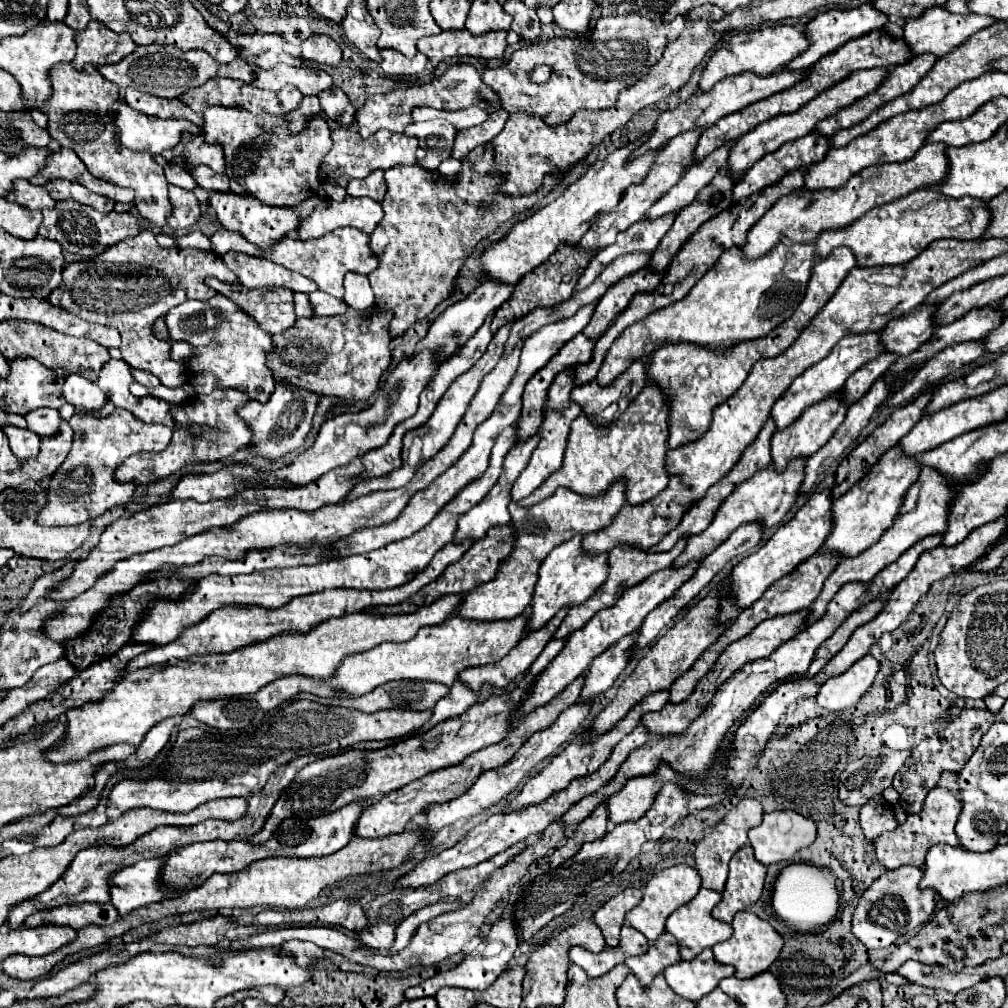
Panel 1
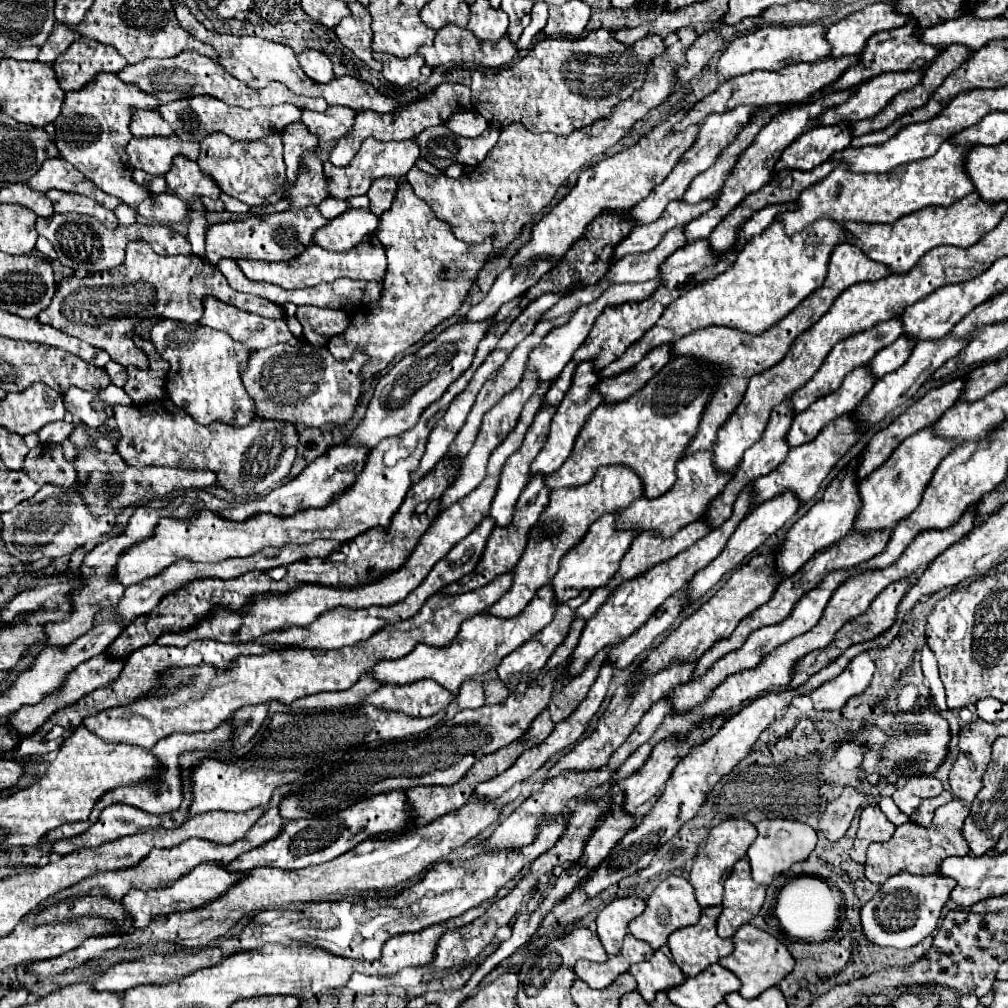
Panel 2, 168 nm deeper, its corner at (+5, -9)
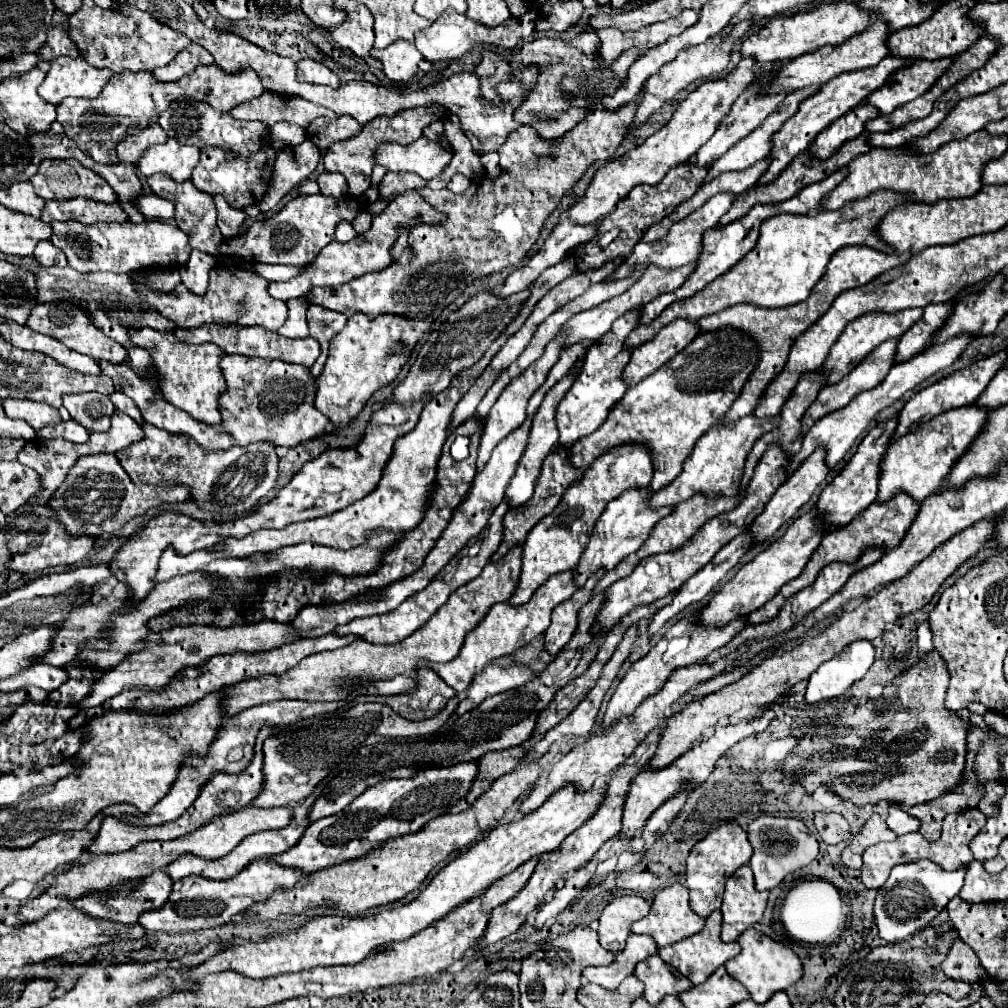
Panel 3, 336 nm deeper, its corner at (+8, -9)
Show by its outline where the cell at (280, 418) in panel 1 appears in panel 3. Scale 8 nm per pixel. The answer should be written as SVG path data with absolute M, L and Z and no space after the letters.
M142 423L144 439L132 443L126 451L118 453L120 465L126 469L136 485L142 483L186 483L192 487L192 499L206 511L224 519L244 517L252 507L276 485L278 455L276 445L270 441L250 443L246 447L232 445L230 449L208 451L196 445L186 435L172 435L152 423Z

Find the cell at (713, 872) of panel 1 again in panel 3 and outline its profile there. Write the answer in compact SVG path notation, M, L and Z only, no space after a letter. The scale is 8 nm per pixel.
M728 823L720 825L718 829L710 831L704 839L700 839L688 859L686 859L686 887L690 889L690 907L694 913L700 917L708 917L714 909L720 907L722 903L722 891L726 879L740 867L746 865L752 857L752 845L748 841L746 829L740 827L738 823Z

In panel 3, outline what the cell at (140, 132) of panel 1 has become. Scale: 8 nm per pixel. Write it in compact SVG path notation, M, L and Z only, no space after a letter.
M168 139L164 145L148 147L136 167L144 177L152 177L154 173L162 171L176 181L186 181L198 163L198 155L200 149L192 145L178 145L176 139Z

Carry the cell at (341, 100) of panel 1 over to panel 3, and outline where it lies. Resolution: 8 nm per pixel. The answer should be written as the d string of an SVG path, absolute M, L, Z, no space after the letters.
M338 115L336 119L328 119L328 117L316 117L308 127L308 139L320 147L322 151L326 151L330 147L330 143L334 141L342 141L348 139L352 135L356 135L360 131L360 123L354 117L348 115Z

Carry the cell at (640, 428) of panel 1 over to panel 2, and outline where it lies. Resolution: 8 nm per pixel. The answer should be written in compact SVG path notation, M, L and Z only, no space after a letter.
M695 357L671 359L643 389L639 389L627 401L613 403L613 405L611 403L599 405L591 413L591 417L587 419L585 427L581 429L569 459L555 473L547 475L545 485L549 489L585 485L593 479L599 465L629 465L643 479L645 497L655 499L655 497L667 493L671 489L671 485L675 483L675 465L685 455L689 443L693 441L695 433L699 431L701 415L703 415L703 411L707 407L707 401L711 399L717 383L719 383L719 377L721 377L719 367L711 365L707 361L699 361Z

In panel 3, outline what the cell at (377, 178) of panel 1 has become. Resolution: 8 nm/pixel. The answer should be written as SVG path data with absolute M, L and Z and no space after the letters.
M386 173L380 183L380 201L392 201L396 195L406 193L408 189L424 187L426 181L416 177L416 173Z

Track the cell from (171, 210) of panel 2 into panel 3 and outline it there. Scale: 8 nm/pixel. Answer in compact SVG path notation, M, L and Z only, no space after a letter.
M144 195L140 201L136 201L140 213L146 219L158 219L158 221L166 221L174 217L174 205L158 195Z

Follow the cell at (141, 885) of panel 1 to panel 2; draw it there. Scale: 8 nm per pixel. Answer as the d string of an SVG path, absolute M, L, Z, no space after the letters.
M205 863L205 865L197 865L191 873L183 875L171 887L151 889L151 891L141 891L141 889L135 889L135 887L129 889L129 893L123 897L123 905L133 919L133 925L137 929L145 929L151 923L153 917L171 915L171 913L179 913L179 911L185 911L185 909L199 909L203 905L209 905L211 901L215 901L223 893L227 893L227 889L237 885L245 875L247 873L235 873L235 871L227 871L225 867Z

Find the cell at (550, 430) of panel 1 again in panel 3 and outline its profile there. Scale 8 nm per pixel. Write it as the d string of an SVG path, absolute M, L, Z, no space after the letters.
M636 309L624 313L624 317L620 317L606 335L602 335L588 347L586 361L580 375L576 377L572 389L566 393L564 401L560 401L556 409L556 425L558 425L560 439L552 449L554 453L560 449L570 449L580 437L596 431L606 421L608 409L616 401L620 401L620 395L626 393L628 387L622 381L622 371L630 359L630 353L624 351L624 339L636 327L636 313L638 313Z

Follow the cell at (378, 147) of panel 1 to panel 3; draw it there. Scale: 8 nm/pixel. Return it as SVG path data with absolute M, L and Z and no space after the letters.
M426 137L410 145L398 145L392 141L380 143L374 151L374 163L388 171L410 171L418 173L424 181L434 179L450 163L452 153L444 145L436 145Z

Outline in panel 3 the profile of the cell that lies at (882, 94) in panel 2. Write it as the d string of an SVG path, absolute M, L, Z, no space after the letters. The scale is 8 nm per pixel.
M948 57L948 61L920 61L920 65L906 65L892 73L886 85L872 91L864 103L874 105L882 115L888 115L896 107L926 93L950 63L952 59Z

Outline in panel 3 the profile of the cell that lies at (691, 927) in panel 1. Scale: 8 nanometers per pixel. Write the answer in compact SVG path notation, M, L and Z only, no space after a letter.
M716 909L712 911L708 917L706 917L706 925L704 927L710 927L710 929L704 929L700 933L694 933L690 937L686 937L684 941L678 941L678 943L672 943L668 947L662 947L658 951L658 955L668 963L672 965L674 969L678 969L684 977L688 977L694 985L700 985L702 981L706 981L716 967L724 965L728 959L736 957L740 953L740 945L738 943L724 943L720 939L720 923L722 923L722 913Z

